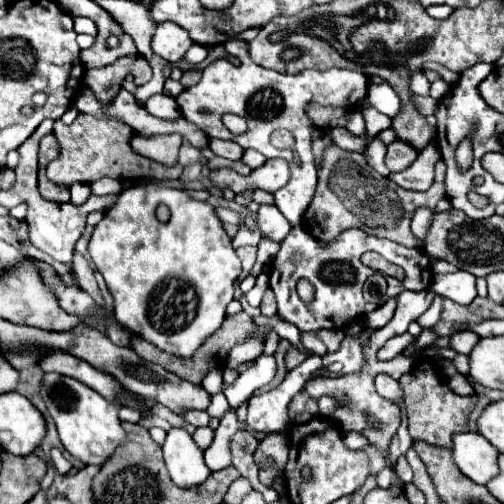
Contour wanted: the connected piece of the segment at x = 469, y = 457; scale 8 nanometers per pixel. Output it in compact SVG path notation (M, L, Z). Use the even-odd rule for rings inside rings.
M478 432L452 434L452 458L464 476L478 484L498 474L498 452Z

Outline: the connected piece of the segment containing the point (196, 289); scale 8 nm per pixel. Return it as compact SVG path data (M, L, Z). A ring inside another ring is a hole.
M138 184L118 194L116 204L94 228L88 254L114 296L116 320L182 358L192 356L206 336L220 328L226 306L234 298L234 282L242 272L214 206L194 200L184 190L154 184ZM160 204L170 208L168 222L156 218Z

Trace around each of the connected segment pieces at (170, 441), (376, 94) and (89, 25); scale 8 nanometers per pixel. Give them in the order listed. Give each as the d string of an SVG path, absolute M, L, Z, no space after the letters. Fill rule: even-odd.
M170 428L162 444L164 462L170 478L180 488L198 486L206 480L210 470L204 464L204 454L184 428Z
M370 84L368 100L378 112L386 114L388 118L396 118L402 110L400 96L392 90L390 84Z
M73 17L74 30L77 34L88 34L93 37L97 35L97 27L86 17Z

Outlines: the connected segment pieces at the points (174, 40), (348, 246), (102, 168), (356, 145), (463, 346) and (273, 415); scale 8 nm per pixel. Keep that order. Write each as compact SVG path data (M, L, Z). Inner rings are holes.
M174 22L156 24L154 36L152 36L152 50L154 50L154 54L162 56L164 60L168 60L172 64L178 62L192 44L194 42L190 40L188 32L184 28L180 28L178 24L174 24Z
M292 228L290 234L282 240L280 250L270 270L270 288L274 290L276 300L278 300L276 316L284 322L294 324L300 332L308 332L308 330L320 330L320 328L344 328L356 316L364 316L376 310L376 304L366 302L362 296L362 284L366 282L368 276L376 274L376 270L364 266L360 260L360 256L368 250L382 254L388 262L402 266L406 272L404 280L386 276L386 282L388 282L386 300L404 290L420 292L430 286L430 276L432 276L430 262L428 262L426 252L420 248L406 248L406 246L394 244L392 240L374 238L362 232L360 228L346 230L332 242L320 242L308 232L304 232L302 228ZM300 278L306 278L314 286L316 292L314 292L312 302L302 302L300 296L296 294L296 284Z
M80 114L72 124L64 124L58 120L54 124L54 136L60 144L60 154L46 168L46 174L56 184L74 184L84 182L92 184L104 176L118 180L138 180L138 178L180 178L182 166L164 166L154 160L148 160L136 154L130 146L130 138L134 130L128 128L122 120L110 118L106 114Z
M332 128L332 130L330 130L330 136L332 136L332 140L334 140L340 148L344 148L344 150L362 152L362 150L368 146L362 138L350 134L346 128Z
M456 332L450 336L450 348L458 354L468 354L470 348L474 348L474 340L478 340L474 332Z
M320 356L306 358L300 366L288 372L286 380L276 388L260 396L252 396L248 402L246 424L254 430L280 430L282 424L288 424L288 404L296 392L310 380L310 376L322 368Z

